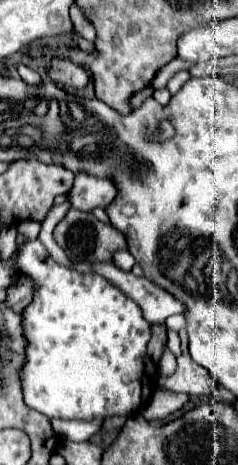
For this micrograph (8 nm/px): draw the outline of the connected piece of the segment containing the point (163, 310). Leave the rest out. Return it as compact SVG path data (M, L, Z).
M111 261L95 263L93 269L99 275L107 277L113 285L117 285L127 297L137 301L137 305L143 311L143 317L149 323L165 323L169 315L185 313L185 305L181 301L177 301L171 293L167 293L165 289L161 289L159 285L155 285L153 281L145 277L135 277L133 273L125 273L117 269Z

